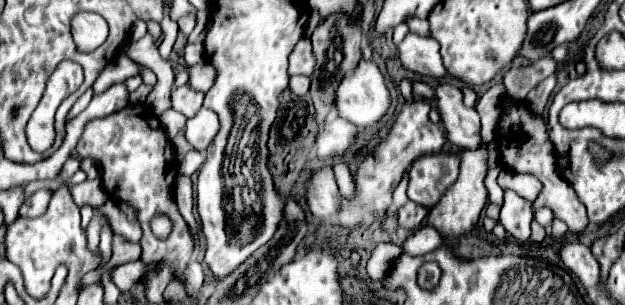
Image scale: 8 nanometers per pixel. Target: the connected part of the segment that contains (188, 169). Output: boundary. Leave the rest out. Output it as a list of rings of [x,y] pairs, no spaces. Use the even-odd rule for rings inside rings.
[[[196,150],[189,151],[184,159],[179,162],[178,175],[192,175],[198,171],[205,161],[205,155]]]

